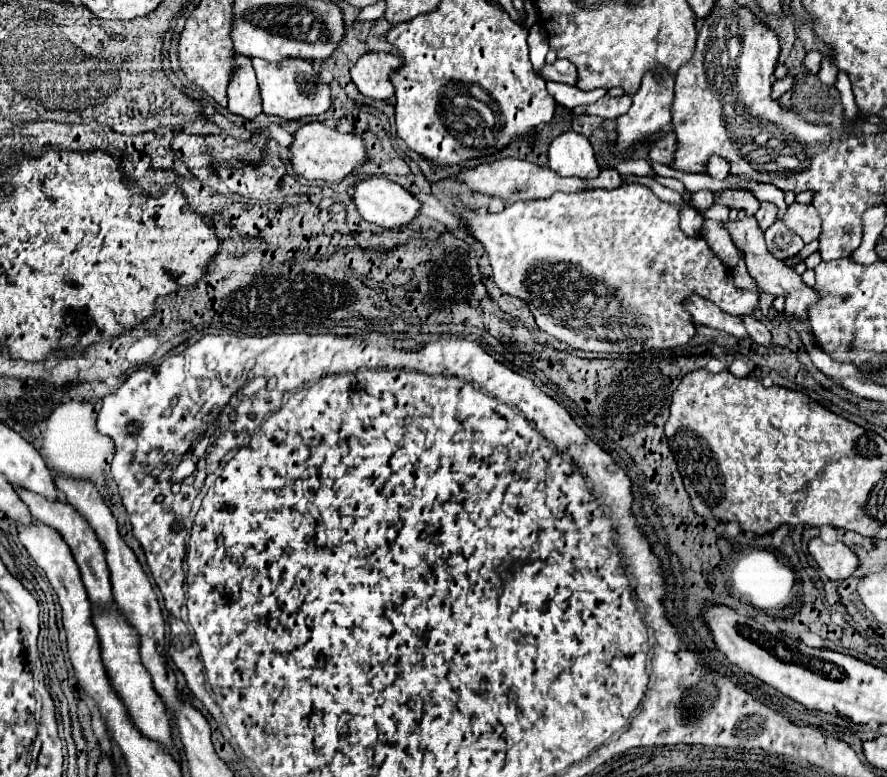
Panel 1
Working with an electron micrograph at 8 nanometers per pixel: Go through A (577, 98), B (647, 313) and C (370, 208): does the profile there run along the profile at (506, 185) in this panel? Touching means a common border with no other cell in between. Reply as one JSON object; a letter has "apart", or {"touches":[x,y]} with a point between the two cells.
{"A":"apart","B":{"touches":[565,192]},"C":"apart"}

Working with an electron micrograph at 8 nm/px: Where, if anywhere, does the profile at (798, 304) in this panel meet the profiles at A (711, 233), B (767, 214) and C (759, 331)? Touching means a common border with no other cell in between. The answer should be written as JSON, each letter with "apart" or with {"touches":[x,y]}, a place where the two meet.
{"A":{"touches":[729,235]},"B":{"touches":[757,224]},"C":"apart"}

